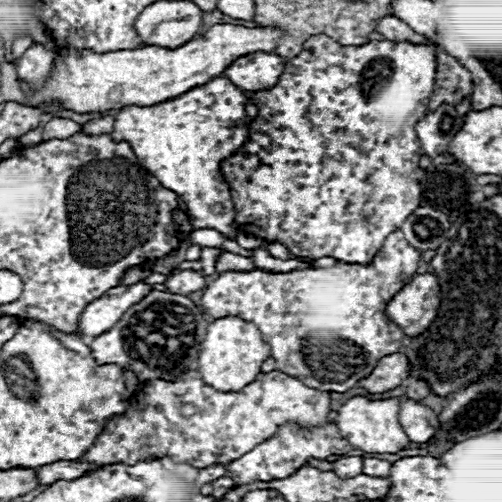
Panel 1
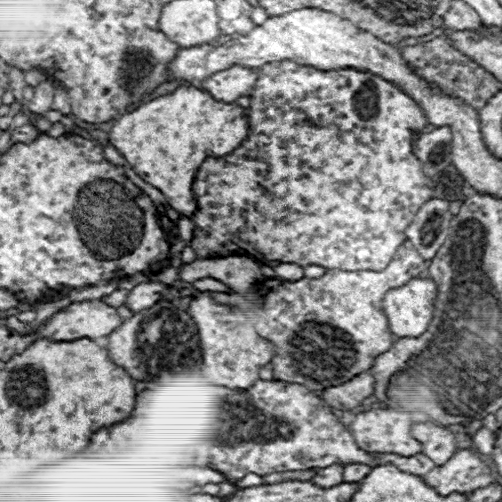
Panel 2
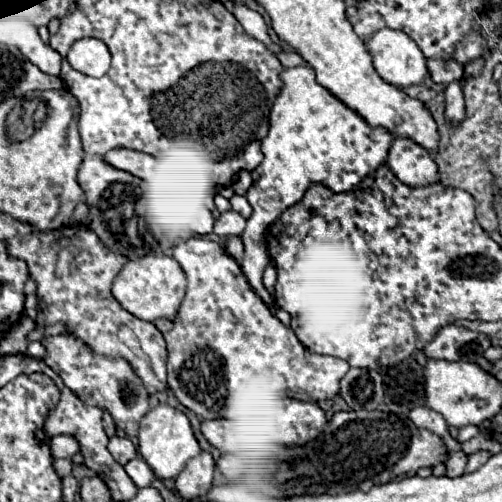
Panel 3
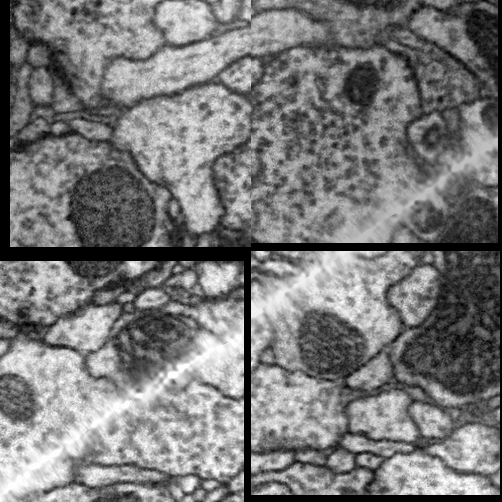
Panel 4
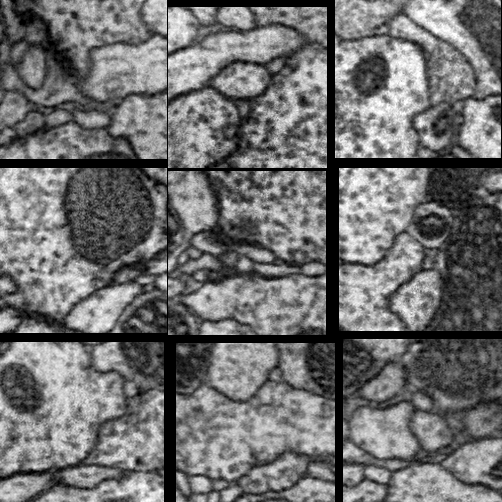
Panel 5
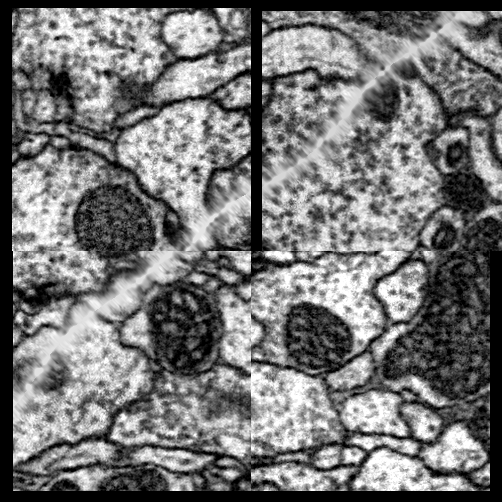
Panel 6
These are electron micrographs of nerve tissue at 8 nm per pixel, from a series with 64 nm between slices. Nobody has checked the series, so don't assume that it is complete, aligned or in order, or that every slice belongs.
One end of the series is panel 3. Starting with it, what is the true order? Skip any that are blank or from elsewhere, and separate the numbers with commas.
3, 1, 5, 4, 6, 2

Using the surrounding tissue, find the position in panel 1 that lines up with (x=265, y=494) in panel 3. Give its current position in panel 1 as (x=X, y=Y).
(x=466, y=366)

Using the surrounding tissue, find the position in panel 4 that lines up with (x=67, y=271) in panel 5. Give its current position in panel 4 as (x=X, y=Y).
(x=56, y=287)

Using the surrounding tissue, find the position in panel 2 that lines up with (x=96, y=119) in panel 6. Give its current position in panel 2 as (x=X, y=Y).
(x=90, y=106)

